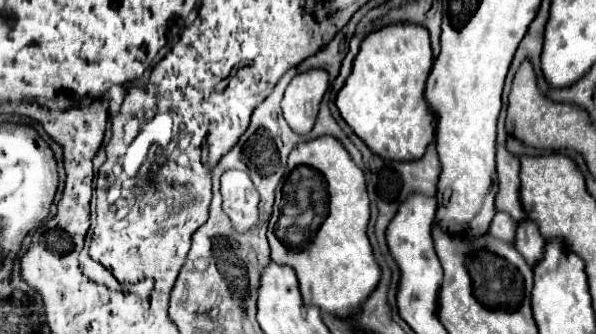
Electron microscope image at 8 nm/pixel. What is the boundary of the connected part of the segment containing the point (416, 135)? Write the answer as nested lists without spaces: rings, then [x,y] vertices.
[[[413,22],[383,26],[361,42],[351,76],[337,94],[337,108],[355,134],[383,158],[417,160],[435,136],[435,112],[425,100],[425,82],[433,66],[427,28]]]

